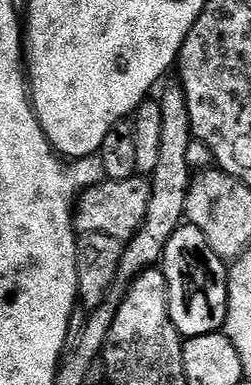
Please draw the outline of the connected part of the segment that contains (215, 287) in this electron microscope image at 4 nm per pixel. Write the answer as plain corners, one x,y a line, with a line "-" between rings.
184,224
177,228
177,232
173,232
163,253
161,269
169,292
169,316
177,332
182,334
184,339
218,334
226,327
227,305
229,304
229,288
227,287
229,266
221,260
221,256
217,256
217,252
213,252
213,248
209,248
209,240
205,240
205,232
201,232
201,228

